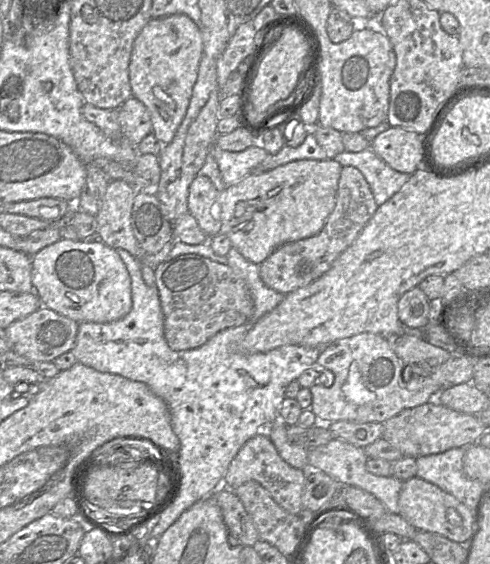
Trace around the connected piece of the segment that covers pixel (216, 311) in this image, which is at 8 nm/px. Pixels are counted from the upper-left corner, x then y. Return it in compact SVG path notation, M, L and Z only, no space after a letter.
M184 254L159 264L155 281L164 314L164 335L172 350L199 348L220 331L241 326L253 316L254 303L247 283L228 264Z

